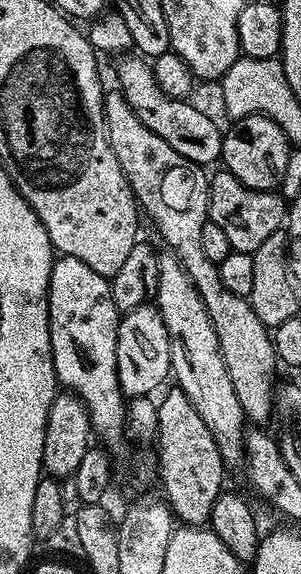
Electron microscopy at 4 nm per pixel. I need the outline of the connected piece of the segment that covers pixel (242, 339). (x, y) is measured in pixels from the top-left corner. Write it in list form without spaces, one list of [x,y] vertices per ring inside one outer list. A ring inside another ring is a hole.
[[[98,64],[97,74],[103,82],[103,92],[101,94],[101,106],[103,107],[103,119],[105,120],[105,134],[111,143],[111,151],[115,151],[115,159],[119,159],[119,167],[129,184],[134,198],[147,216],[153,220],[155,228],[161,232],[161,237],[166,241],[168,248],[174,257],[181,262],[185,269],[185,274],[191,279],[191,283],[199,291],[203,303],[207,307],[207,315],[211,315],[211,323],[215,327],[215,335],[219,335],[219,347],[223,351],[223,363],[227,363],[227,375],[231,375],[231,387],[235,387],[235,395],[239,395],[241,410],[244,411],[246,418],[254,426],[261,427],[266,423],[265,420],[272,418],[275,413],[275,380],[273,372],[279,369],[277,352],[273,350],[273,339],[270,330],[255,315],[252,305],[248,300],[223,287],[223,281],[217,271],[217,265],[203,255],[203,227],[209,220],[209,177],[202,166],[195,164],[191,159],[183,159],[167,139],[159,139],[147,123],[143,123],[140,112],[127,103],[123,95],[121,86],[117,84],[117,68],[114,64]]]

